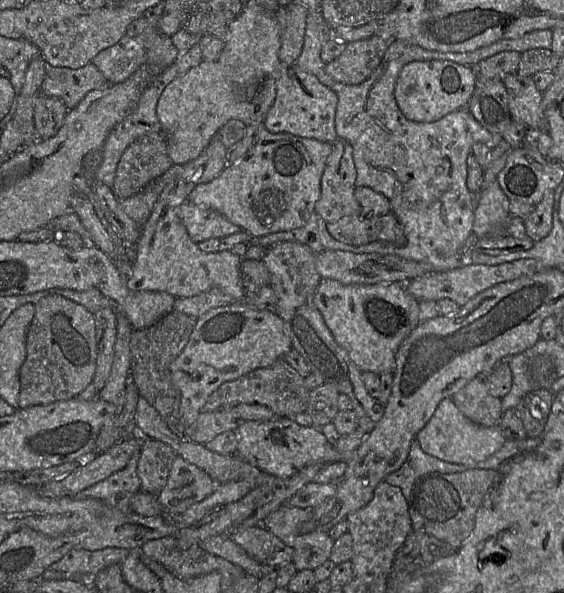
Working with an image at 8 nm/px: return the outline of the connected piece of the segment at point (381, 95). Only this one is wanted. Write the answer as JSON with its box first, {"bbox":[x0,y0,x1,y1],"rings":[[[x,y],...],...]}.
{"bbox":[250,40,500,271],"rings":[[[392,40],[380,65],[374,70],[374,72],[369,76],[369,78],[366,79],[361,84],[345,85],[334,81],[331,77],[328,78],[328,84],[331,85],[330,91],[332,91],[337,96],[335,130],[336,130],[338,140],[347,141],[348,143],[350,143],[350,145],[353,148],[353,160],[355,164],[356,172],[357,172],[355,185],[356,187],[368,187],[374,190],[375,192],[382,194],[384,197],[388,199],[392,207],[392,210],[396,215],[396,218],[398,219],[398,221],[400,222],[400,224],[404,229],[406,243],[402,246],[397,246],[386,241],[375,241],[372,243],[359,245],[359,246],[342,243],[336,240],[335,238],[333,238],[329,234],[327,230],[327,223],[316,211],[314,211],[304,226],[290,231],[282,231],[282,232],[269,234],[262,237],[252,238],[250,241],[250,245],[257,245],[263,248],[268,248],[271,245],[281,243],[281,242],[298,242],[309,247],[315,254],[325,250],[343,250],[343,251],[359,253],[359,254],[374,253],[374,254],[381,254],[381,255],[395,255],[407,260],[424,264],[430,271],[451,270],[451,269],[460,267],[461,265],[468,262],[468,261],[464,261],[464,259],[462,258],[461,248],[465,244],[466,240],[470,237],[470,235],[473,234],[472,226],[473,226],[473,220],[474,220],[475,197],[474,197],[474,194],[471,193],[467,187],[467,158],[470,155],[470,153],[472,153],[472,146],[475,143],[492,145],[495,142],[495,139],[500,137],[493,136],[487,129],[481,126],[466,108],[456,110],[455,112],[452,112],[437,121],[429,122],[429,123],[409,121],[403,116],[403,114],[400,112],[396,104],[396,100],[394,96],[396,81],[398,79],[398,76],[401,70],[410,63],[423,62],[423,60],[431,61],[431,60],[428,60],[428,58],[423,58],[423,56],[421,56],[421,54],[418,53],[418,51],[416,50],[423,50],[423,49],[412,48],[411,46],[405,44],[402,41]]]}

